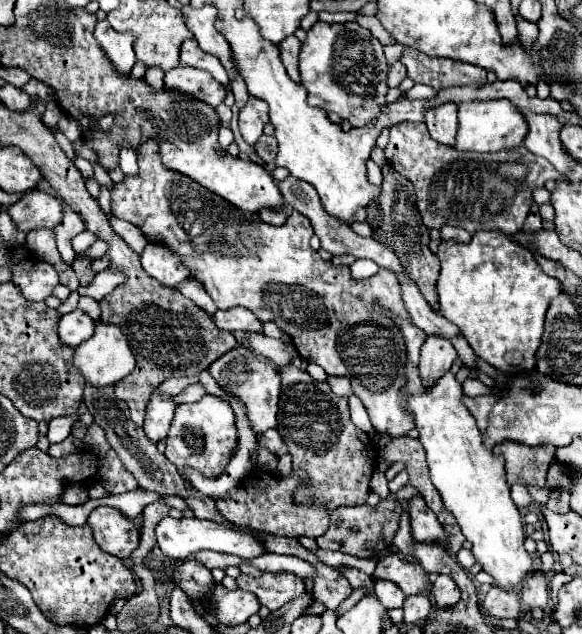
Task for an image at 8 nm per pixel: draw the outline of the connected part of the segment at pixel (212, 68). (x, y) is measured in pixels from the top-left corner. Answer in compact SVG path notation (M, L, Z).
M188 39L182 43L180 47L180 61L182 65L190 65L190 67L198 67L204 69L208 73L214 75L216 81L220 81L222 85L228 85L228 75L224 73L224 67L220 65L220 61L208 53L204 53L194 39Z

